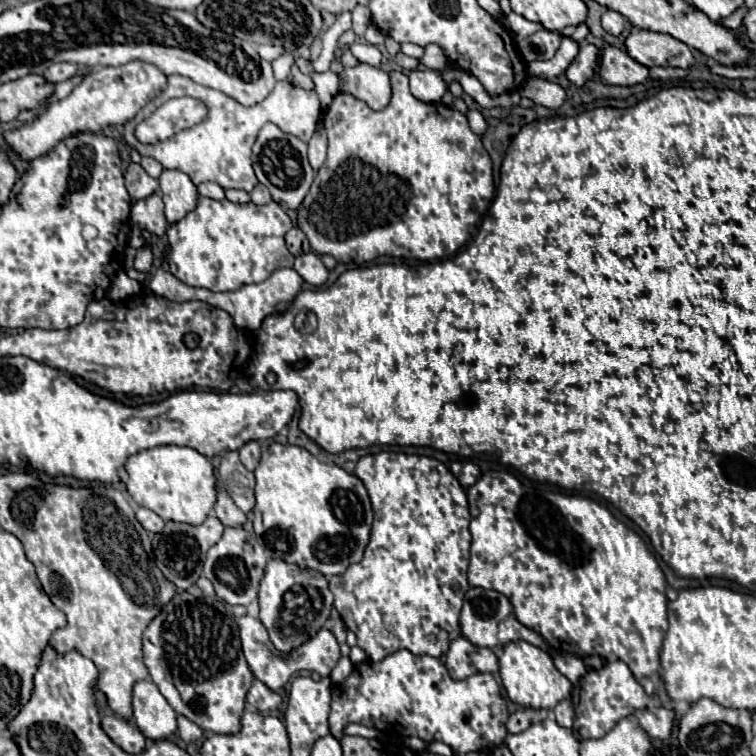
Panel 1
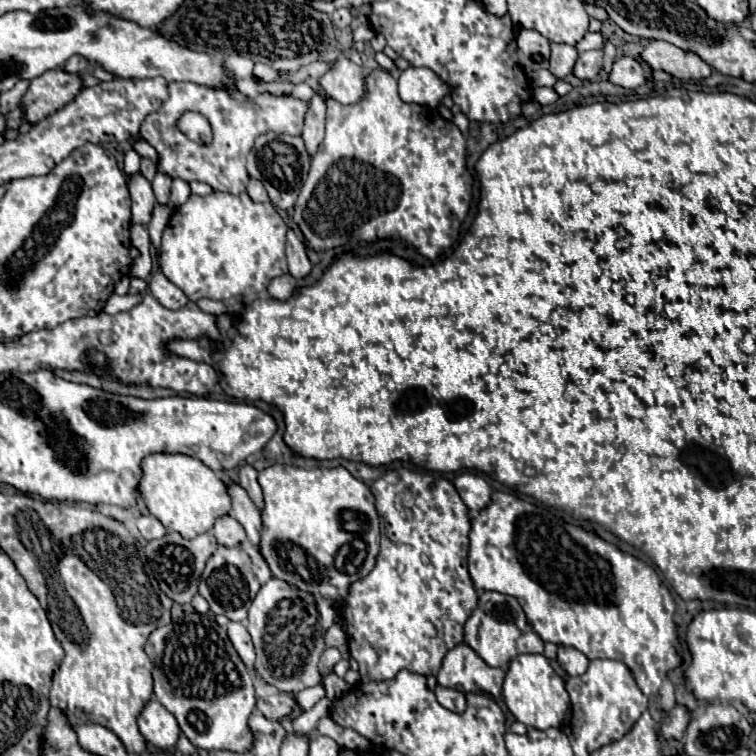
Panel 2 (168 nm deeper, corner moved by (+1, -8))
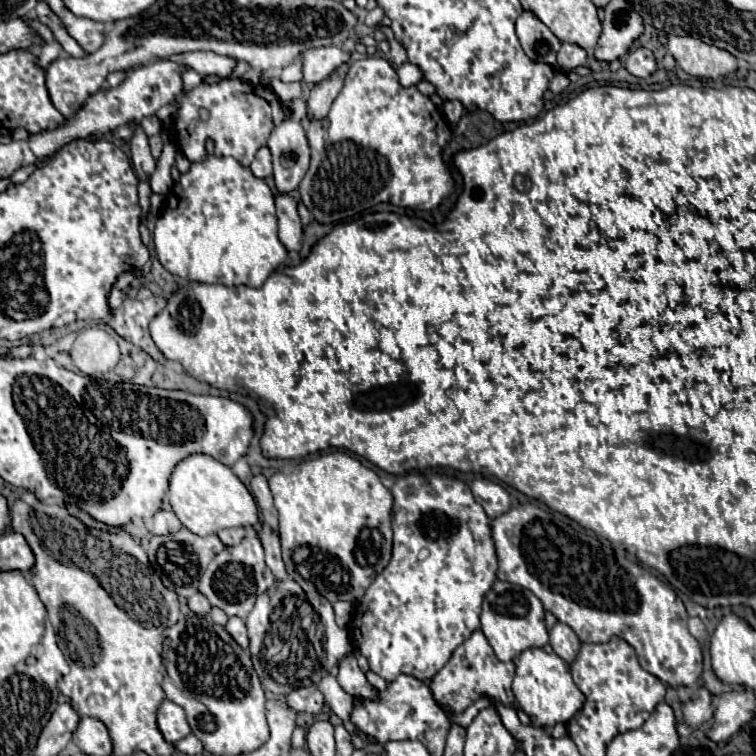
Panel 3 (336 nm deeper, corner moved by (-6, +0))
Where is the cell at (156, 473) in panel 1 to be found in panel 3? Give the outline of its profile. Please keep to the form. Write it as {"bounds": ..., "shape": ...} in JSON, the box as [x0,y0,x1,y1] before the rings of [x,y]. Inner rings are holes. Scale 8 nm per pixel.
{"bounds":[169,454,259,536],"shape":[[[193,454],[177,464],[169,480],[169,502],[183,526],[199,536],[209,536],[223,528],[249,528],[259,524],[257,504],[245,484],[231,472],[231,468],[205,454]]]}

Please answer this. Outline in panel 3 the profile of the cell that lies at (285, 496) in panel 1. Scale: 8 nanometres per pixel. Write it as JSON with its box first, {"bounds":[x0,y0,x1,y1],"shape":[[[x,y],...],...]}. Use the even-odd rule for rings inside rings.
{"bounds":[269,450,393,604],"shape":[[[335,450],[321,454],[317,458],[305,460],[295,466],[291,474],[273,474],[269,478],[269,488],[273,492],[275,508],[279,512],[279,536],[281,536],[281,550],[283,562],[287,566],[287,574],[305,590],[317,590],[323,598],[331,604],[345,600],[345,602],[359,602],[375,580],[377,574],[389,564],[389,544],[393,538],[391,532],[391,506],[393,496],[381,484],[379,476],[363,466],[357,458],[349,456],[347,452]],[[385,528],[387,528],[387,562],[381,558],[383,542],[385,542]]]}

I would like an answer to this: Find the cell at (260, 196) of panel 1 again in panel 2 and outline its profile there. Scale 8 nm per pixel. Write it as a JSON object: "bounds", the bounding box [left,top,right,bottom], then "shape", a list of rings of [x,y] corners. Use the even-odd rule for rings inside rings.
{"bounds":[248,180,268,202],"shape":[[[250,180],[248,184],[248,196],[254,200],[254,202],[266,202],[268,200],[268,194],[264,190],[264,186],[258,182],[258,180]]]}

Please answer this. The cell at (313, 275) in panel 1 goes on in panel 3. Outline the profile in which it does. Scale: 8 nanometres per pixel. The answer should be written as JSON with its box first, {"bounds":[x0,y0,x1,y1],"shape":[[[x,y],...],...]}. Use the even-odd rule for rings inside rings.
{"bounds":[275,194,303,250],"shape":[[[277,194],[275,208],[277,208],[277,222],[279,222],[279,240],[287,250],[299,250],[303,230],[297,214],[297,202],[289,194]]]}

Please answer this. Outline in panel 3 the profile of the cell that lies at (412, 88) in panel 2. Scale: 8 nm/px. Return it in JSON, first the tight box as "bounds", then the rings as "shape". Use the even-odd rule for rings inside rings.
{"bounds":[397,62,423,86],"shape":[[[405,62],[403,66],[399,66],[397,76],[399,76],[401,86],[415,86],[419,80],[423,80],[421,70],[417,70],[417,66],[413,66],[411,62]]]}

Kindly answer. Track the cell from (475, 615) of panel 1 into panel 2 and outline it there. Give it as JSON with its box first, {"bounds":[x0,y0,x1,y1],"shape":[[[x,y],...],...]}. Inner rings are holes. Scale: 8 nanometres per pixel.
{"bounds":[464,592,544,668],"shape":[[[500,592],[480,594],[476,610],[470,614],[470,618],[464,624],[464,642],[488,666],[498,666],[498,668],[506,668],[518,654],[524,654],[524,652],[542,654],[544,652],[544,642],[528,626],[524,610],[520,608],[518,600],[514,596],[500,594]]]}

